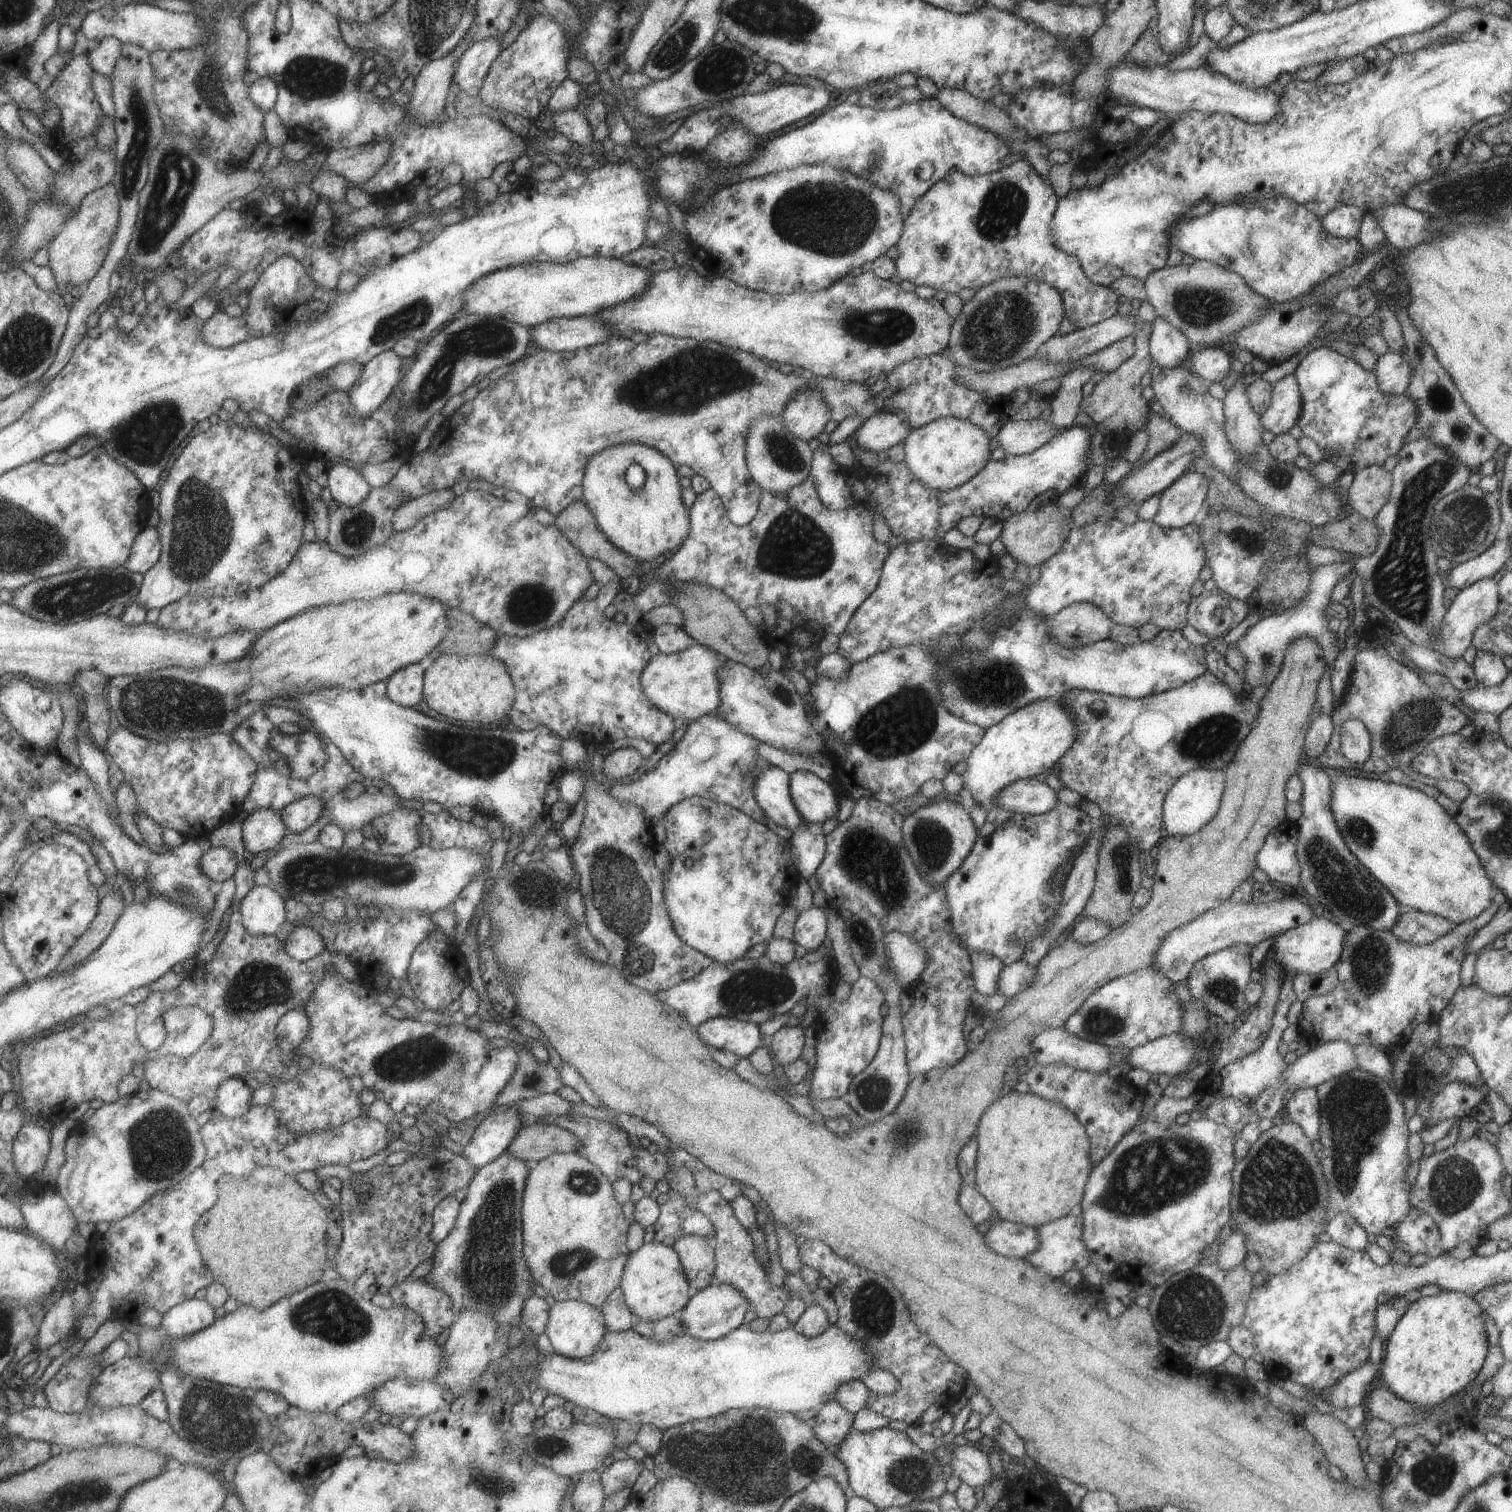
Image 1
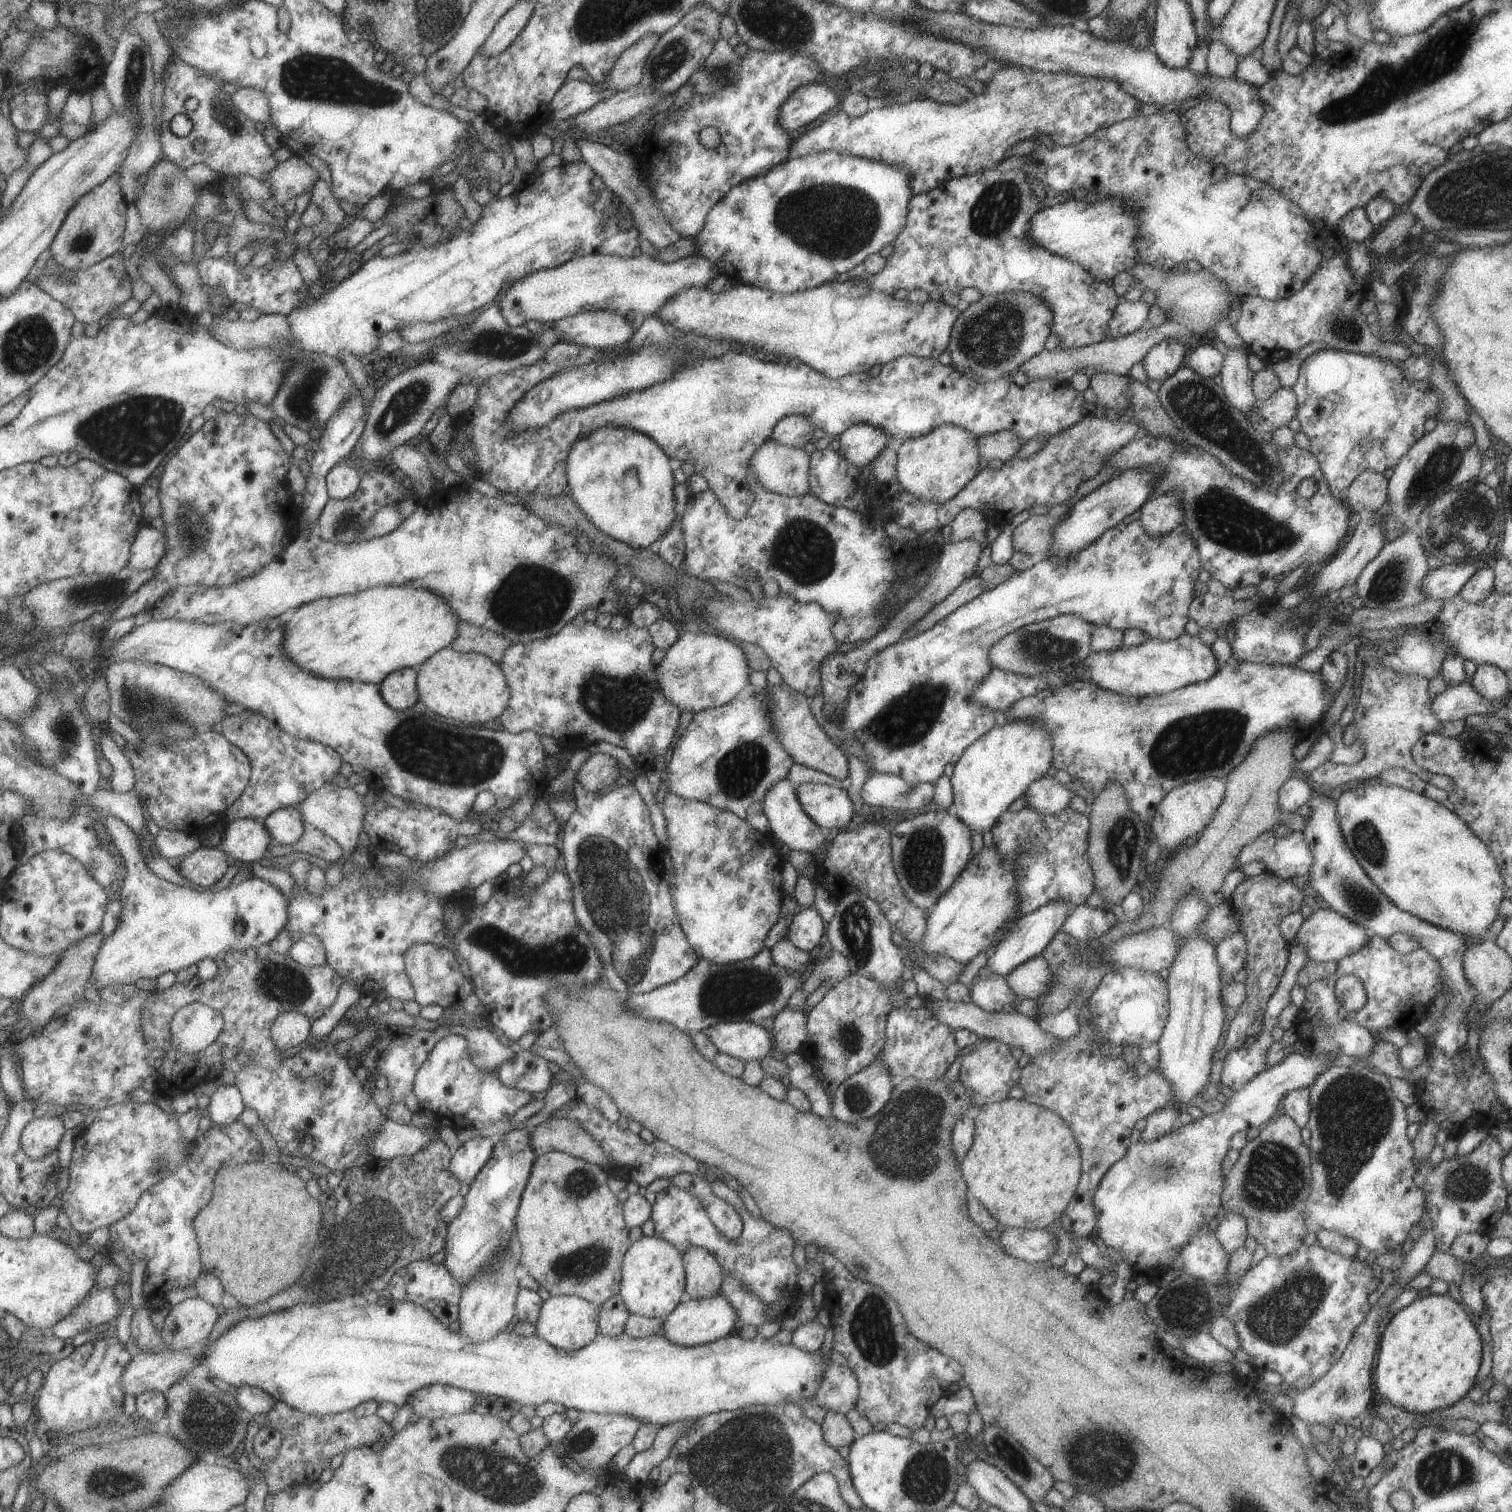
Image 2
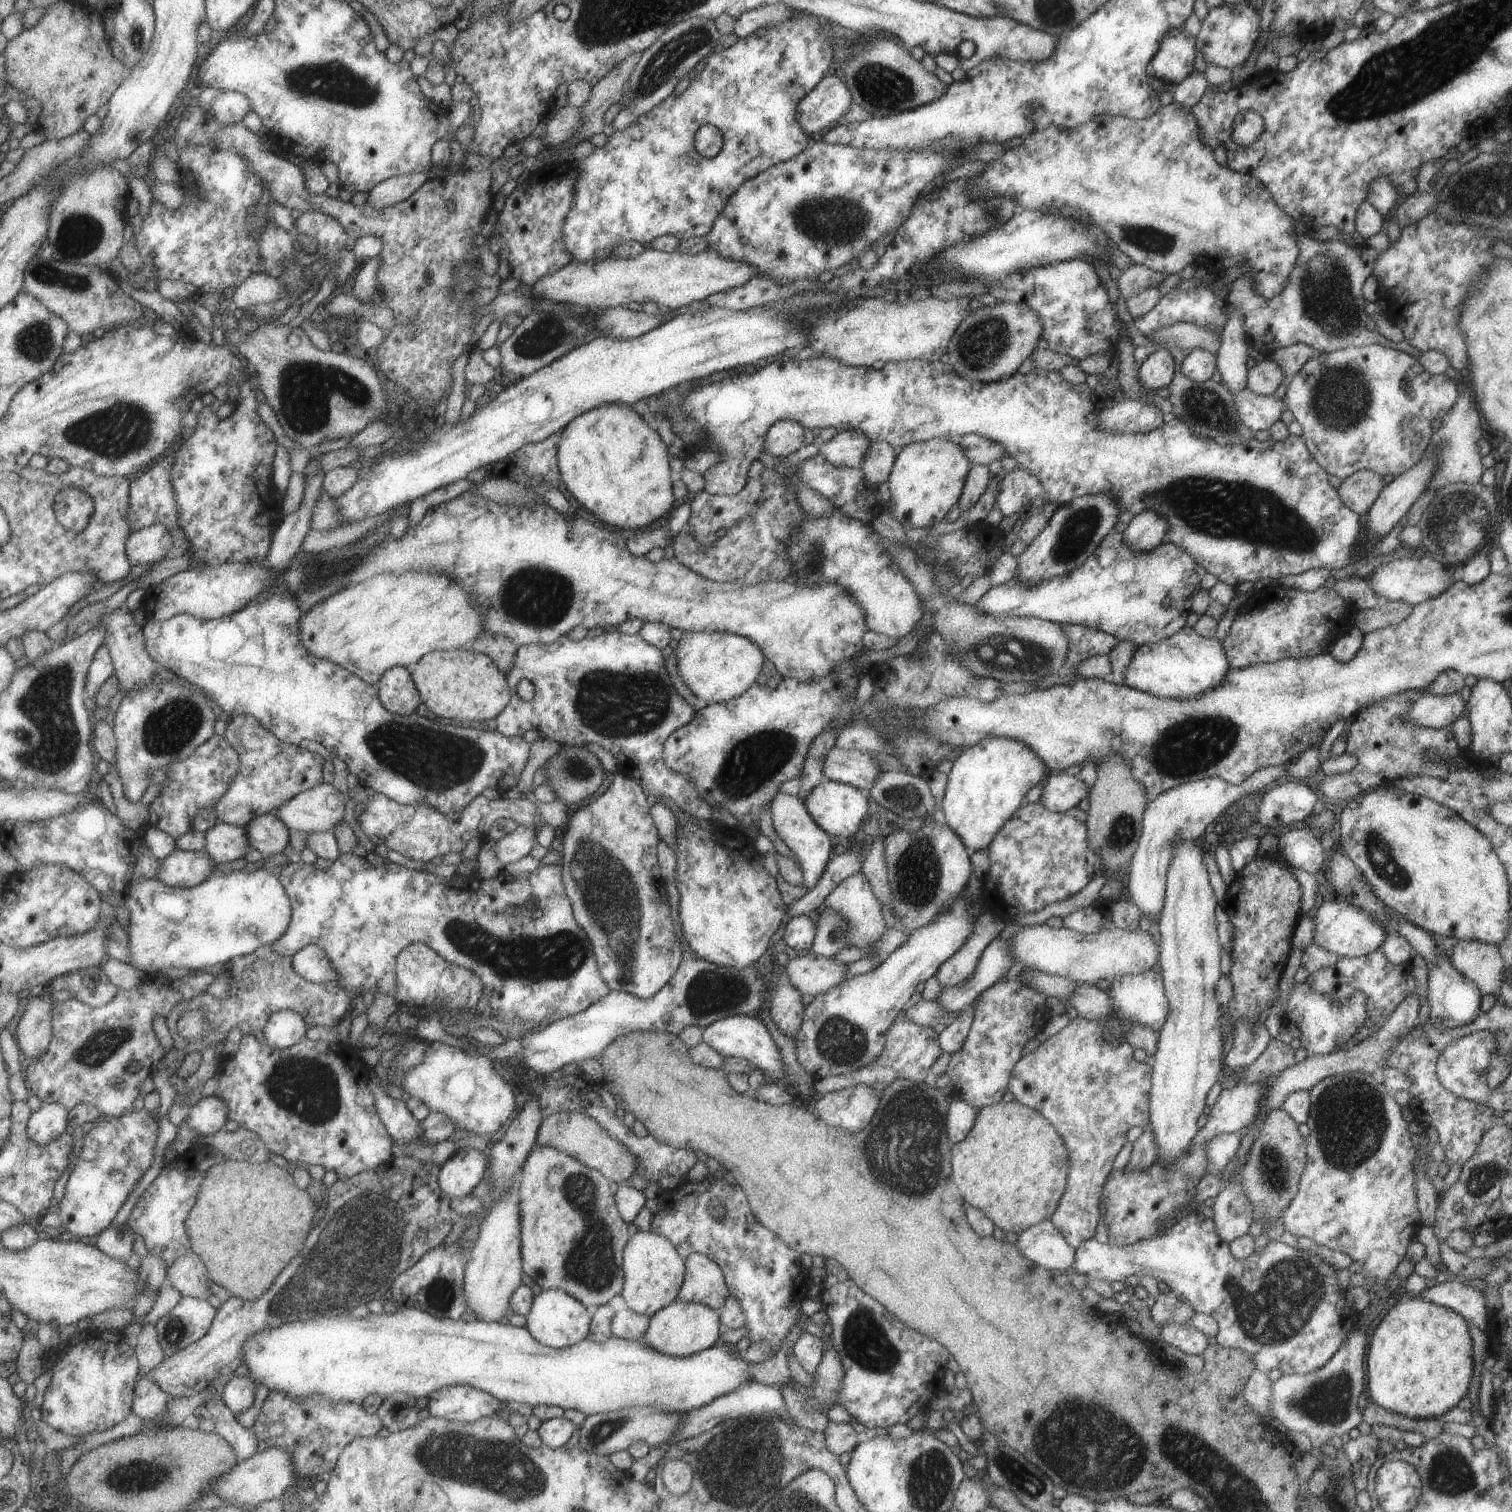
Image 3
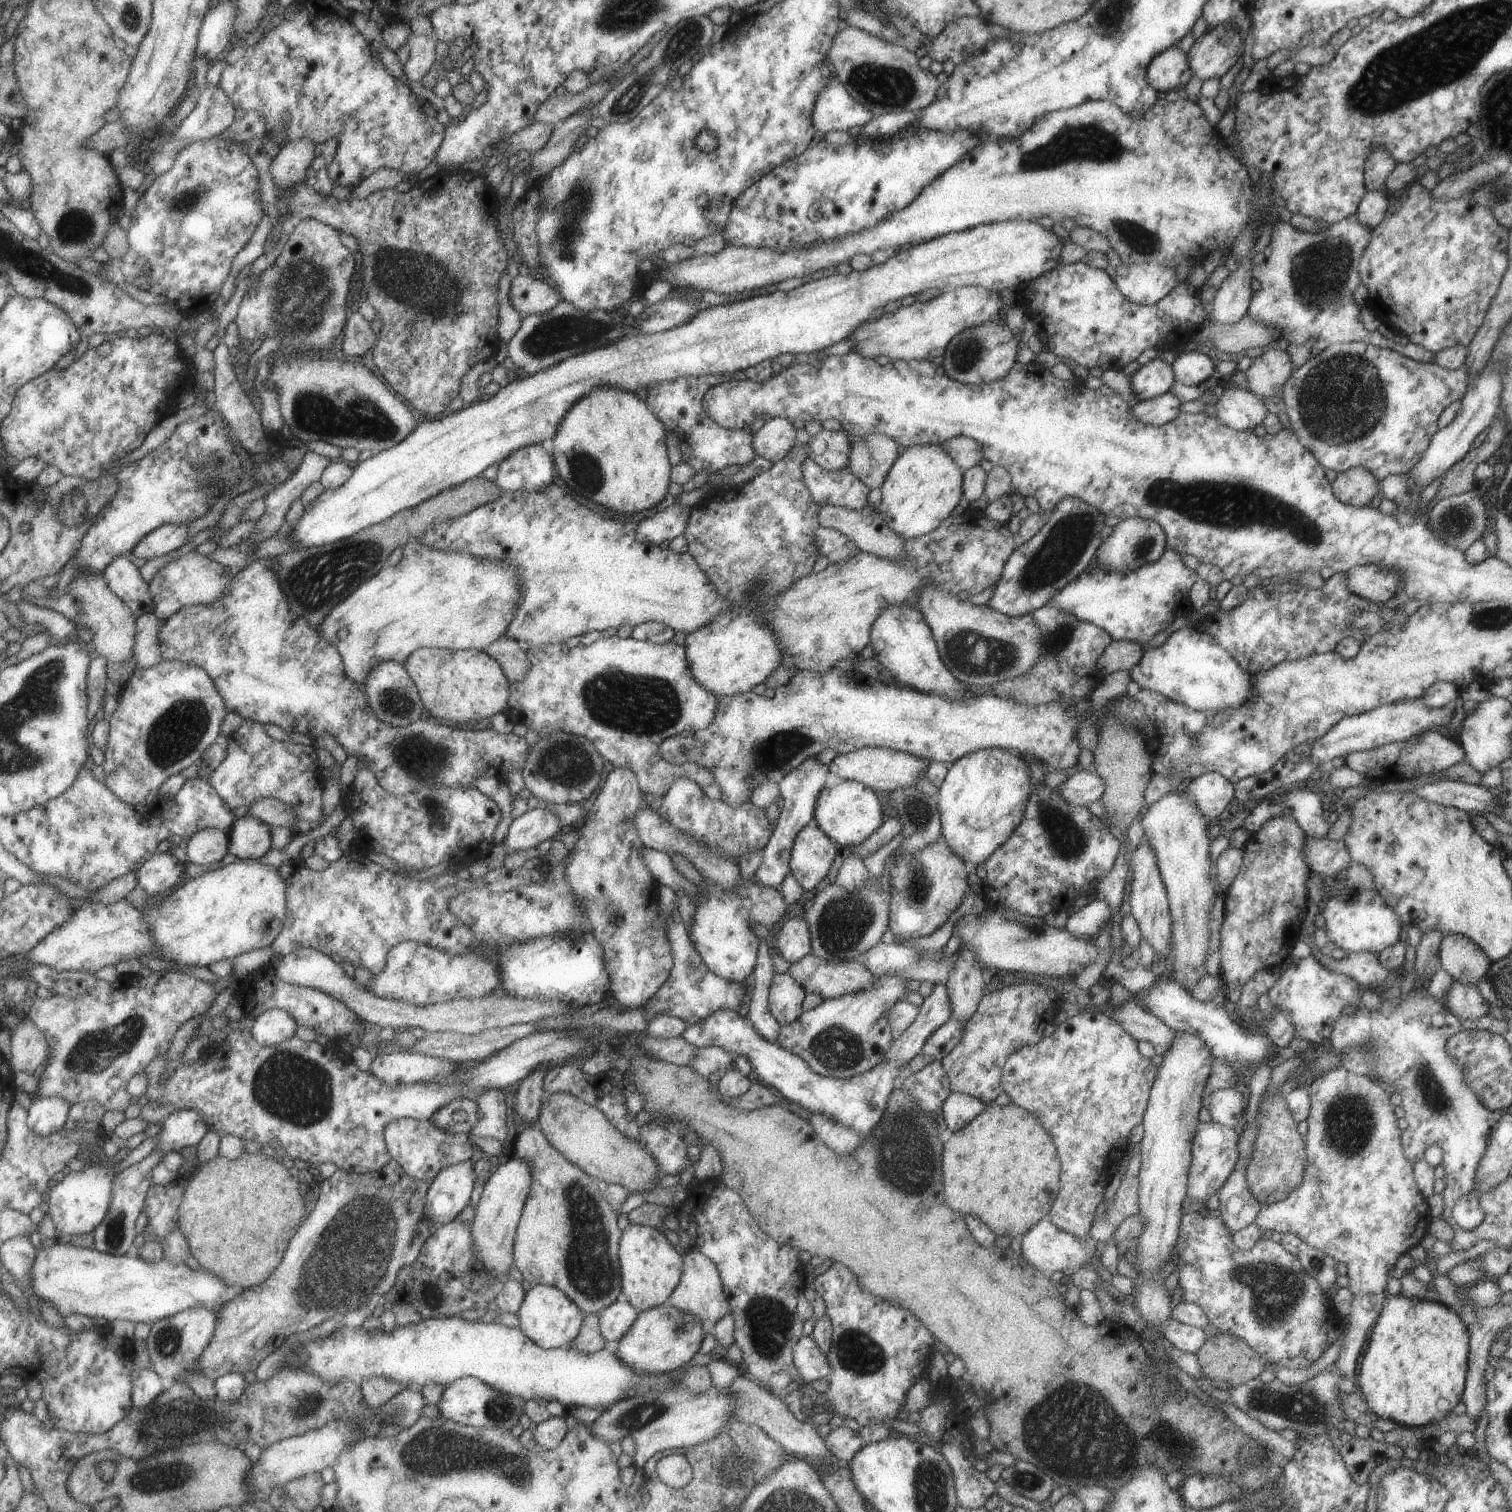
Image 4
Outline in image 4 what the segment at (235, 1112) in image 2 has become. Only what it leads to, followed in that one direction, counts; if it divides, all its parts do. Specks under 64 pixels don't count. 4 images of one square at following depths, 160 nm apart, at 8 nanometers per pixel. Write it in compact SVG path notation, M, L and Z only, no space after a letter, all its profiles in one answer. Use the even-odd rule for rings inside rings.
M197 1109L178 1110L165 1118L162 1122L162 1132L157 1142L151 1142L150 1149L161 1149L166 1152L181 1150L185 1146L199 1144L209 1131L206 1116Z

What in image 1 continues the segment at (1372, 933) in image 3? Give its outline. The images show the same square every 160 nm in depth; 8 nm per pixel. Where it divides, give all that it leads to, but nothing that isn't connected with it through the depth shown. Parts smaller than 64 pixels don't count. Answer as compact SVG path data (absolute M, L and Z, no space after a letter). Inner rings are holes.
M1318 912L1309 922L1280 933L1270 950L1275 960L1281 964L1283 973L1318 974L1334 967L1339 961L1345 944L1345 934L1346 931L1335 920L1331 921L1324 912Z

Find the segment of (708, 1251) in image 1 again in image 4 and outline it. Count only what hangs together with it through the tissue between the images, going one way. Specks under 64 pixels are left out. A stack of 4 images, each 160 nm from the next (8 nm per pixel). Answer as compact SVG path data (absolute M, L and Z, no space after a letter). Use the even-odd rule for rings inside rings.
M689 1251L682 1256L682 1273L666 1304L688 1312L702 1322L704 1334L712 1334L717 1320L730 1313L729 1303L723 1294L722 1282L715 1264L699 1251Z

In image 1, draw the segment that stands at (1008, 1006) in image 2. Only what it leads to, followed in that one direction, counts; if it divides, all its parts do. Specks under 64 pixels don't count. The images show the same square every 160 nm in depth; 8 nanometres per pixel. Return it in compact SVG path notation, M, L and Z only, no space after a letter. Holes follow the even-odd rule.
M970 952L971 975L975 991L983 996L997 993L1001 962L985 952Z

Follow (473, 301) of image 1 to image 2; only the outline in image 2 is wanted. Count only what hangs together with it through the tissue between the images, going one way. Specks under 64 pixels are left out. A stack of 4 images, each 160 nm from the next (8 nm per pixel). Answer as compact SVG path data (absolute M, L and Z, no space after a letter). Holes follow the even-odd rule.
M643 253L637 257L586 255L556 268L527 274L499 296L496 306L510 327L525 325L528 320L551 324L579 312L595 310L611 310L621 315L633 310L649 317L677 292L684 288L705 288L718 274L716 267L698 253L669 263Z

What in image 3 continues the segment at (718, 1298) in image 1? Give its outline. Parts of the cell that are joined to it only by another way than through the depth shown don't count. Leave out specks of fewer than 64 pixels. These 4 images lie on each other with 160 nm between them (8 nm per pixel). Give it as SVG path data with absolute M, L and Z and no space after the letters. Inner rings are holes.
M671 1303L671 1356L689 1356L720 1342L719 1310L699 1303Z

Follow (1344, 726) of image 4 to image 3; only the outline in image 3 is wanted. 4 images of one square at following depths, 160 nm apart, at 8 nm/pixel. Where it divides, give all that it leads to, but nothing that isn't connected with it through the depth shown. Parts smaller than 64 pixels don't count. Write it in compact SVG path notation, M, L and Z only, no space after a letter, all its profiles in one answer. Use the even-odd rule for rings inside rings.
M1420 692L1414 696L1414 702L1404 717L1416 725L1440 729L1457 720L1466 707L1459 692L1441 696Z

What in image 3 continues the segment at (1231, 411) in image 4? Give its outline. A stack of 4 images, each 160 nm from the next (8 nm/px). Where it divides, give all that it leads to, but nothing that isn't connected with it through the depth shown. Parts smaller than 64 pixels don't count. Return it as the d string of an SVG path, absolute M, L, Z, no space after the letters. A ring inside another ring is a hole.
M1247 387L1234 396L1234 403L1240 421L1253 432L1268 430L1287 409L1283 399L1275 395L1256 395Z

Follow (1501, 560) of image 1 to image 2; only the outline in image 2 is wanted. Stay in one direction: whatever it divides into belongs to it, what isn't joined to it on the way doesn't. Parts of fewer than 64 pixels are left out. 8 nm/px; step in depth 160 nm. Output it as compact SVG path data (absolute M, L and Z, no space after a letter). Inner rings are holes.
M1480 561L1467 562L1467 564L1442 564L1441 566L1425 572L1421 582L1421 592L1425 599L1441 600L1451 598L1459 593L1463 584L1486 564Z

